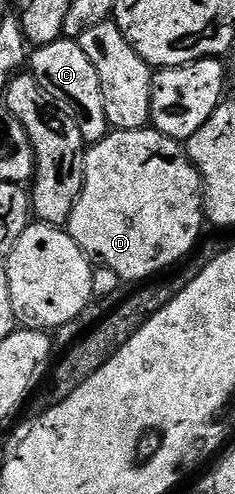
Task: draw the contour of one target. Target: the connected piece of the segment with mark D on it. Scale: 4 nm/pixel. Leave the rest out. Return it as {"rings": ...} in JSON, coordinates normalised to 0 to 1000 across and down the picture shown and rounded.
{"rings":[[[626,255],[540,267],[472,265],[438,283],[396,285],[370,298],[357,368],[340,401],[298,435],[289,468],[349,508],[430,540],[494,547],[528,571],[634,569],[655,563],[634,559],[770,536],[821,512],[864,476],[860,453],[860,362],[762,285]]]}

